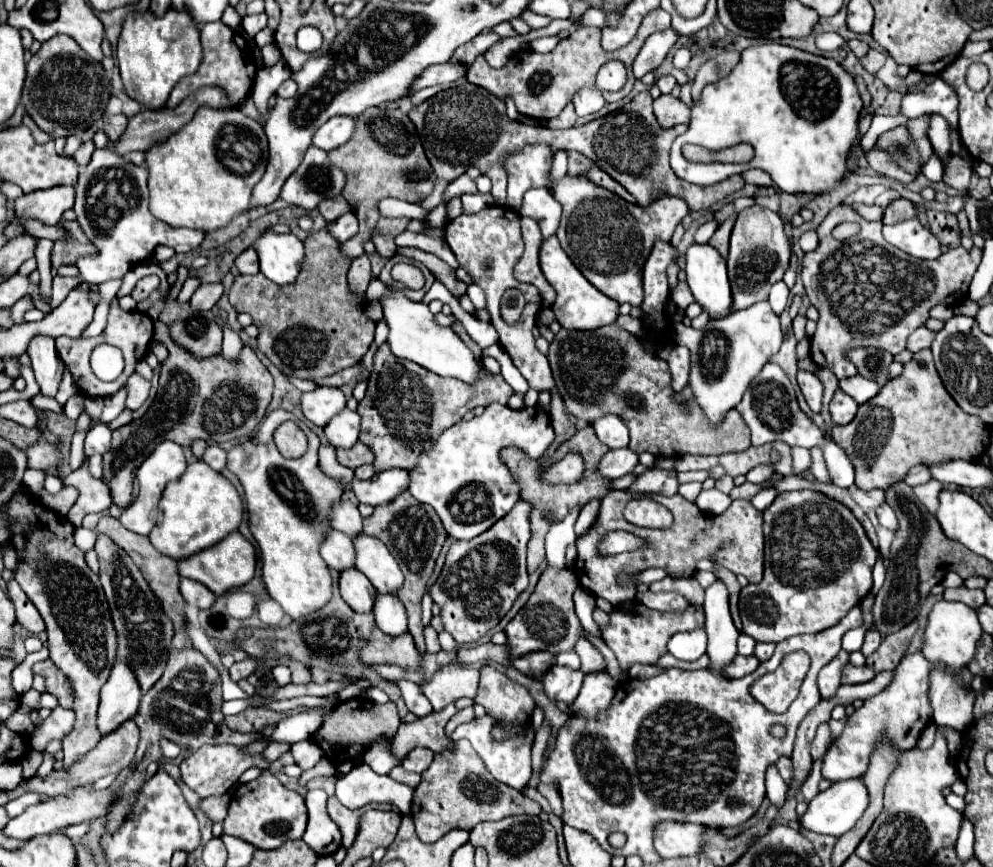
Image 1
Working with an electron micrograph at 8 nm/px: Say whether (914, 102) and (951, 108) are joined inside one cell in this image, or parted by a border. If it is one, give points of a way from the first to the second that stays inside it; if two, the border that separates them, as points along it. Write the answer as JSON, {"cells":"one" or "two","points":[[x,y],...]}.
{"cells":"one","points":[[932,104]]}

